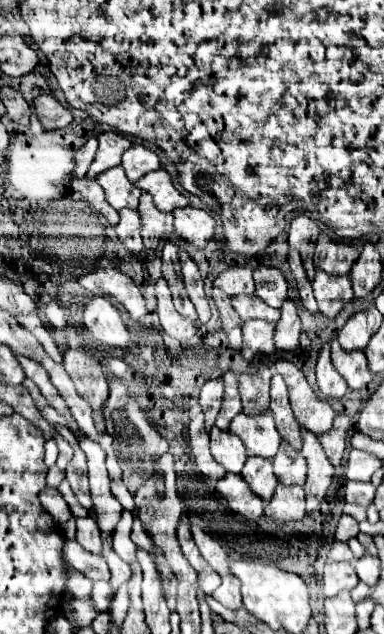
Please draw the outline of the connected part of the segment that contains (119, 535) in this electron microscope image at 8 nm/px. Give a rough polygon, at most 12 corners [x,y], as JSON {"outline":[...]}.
{"outline":[[123,509],[113,534],[113,549],[128,564],[137,561],[130,539],[131,513]]}

